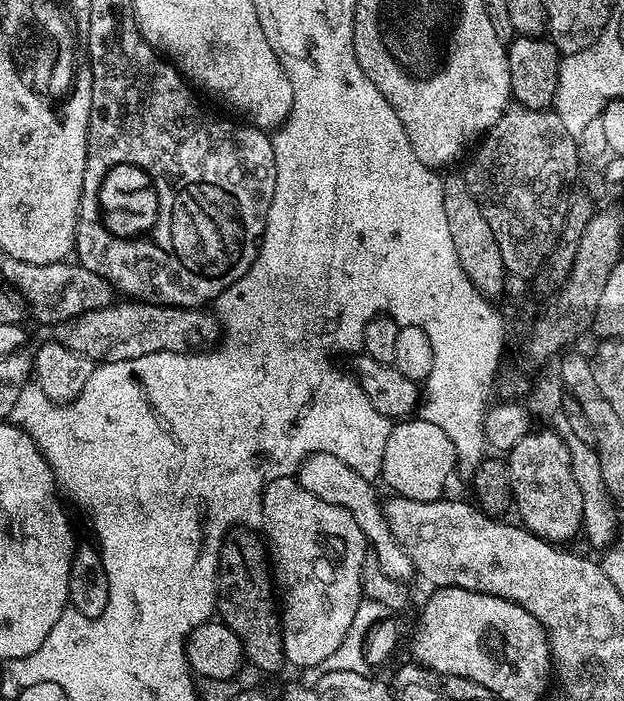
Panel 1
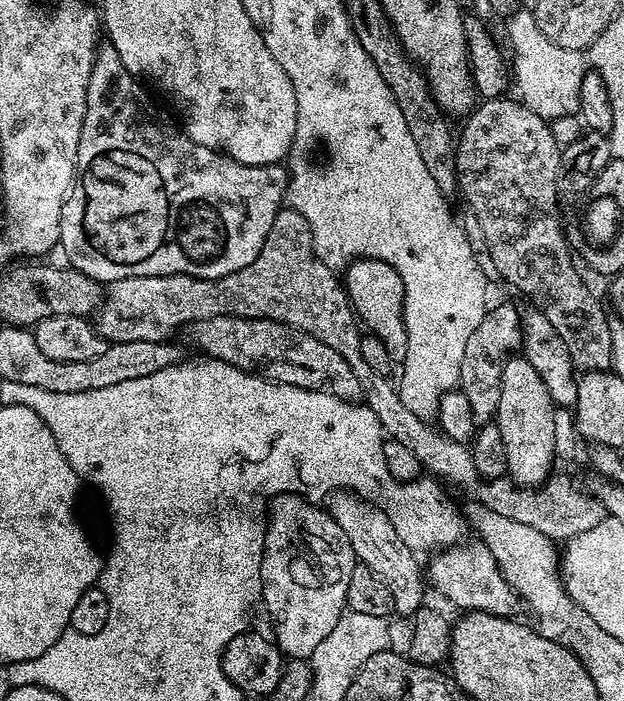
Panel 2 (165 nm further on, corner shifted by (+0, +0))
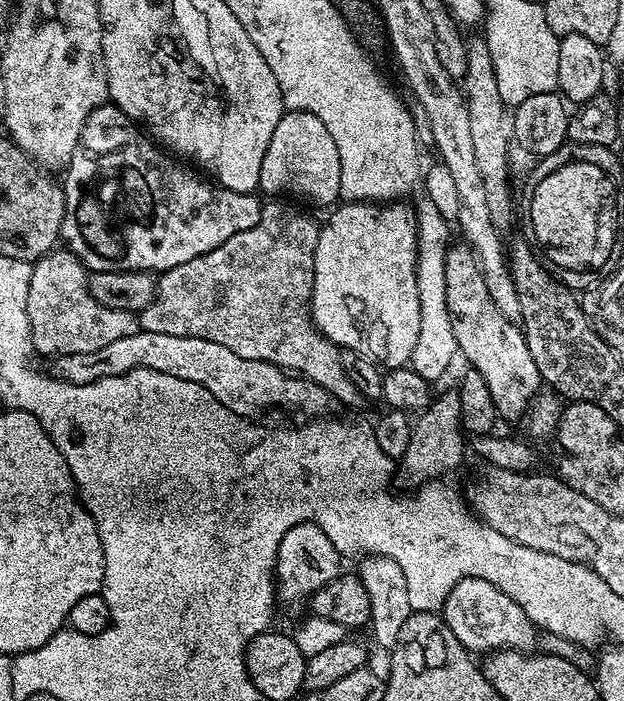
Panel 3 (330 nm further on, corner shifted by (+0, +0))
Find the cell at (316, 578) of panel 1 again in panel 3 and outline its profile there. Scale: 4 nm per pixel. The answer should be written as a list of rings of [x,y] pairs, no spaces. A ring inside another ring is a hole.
[[[299,524],[286,534],[282,534],[282,542],[278,546],[278,558],[276,559],[276,570],[274,583],[276,594],[281,605],[300,604],[311,601],[319,588],[331,584],[337,576],[341,575],[340,560],[342,553],[326,538],[322,528],[316,524]]]

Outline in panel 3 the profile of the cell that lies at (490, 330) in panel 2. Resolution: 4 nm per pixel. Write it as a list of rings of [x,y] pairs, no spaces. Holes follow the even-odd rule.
[[[459,391],[444,392],[433,399],[429,407],[415,417],[410,446],[406,446],[406,454],[402,458],[404,464],[404,480],[408,486],[419,486],[425,482],[444,478],[447,472],[452,472],[464,460],[466,452],[466,436],[460,422]]]

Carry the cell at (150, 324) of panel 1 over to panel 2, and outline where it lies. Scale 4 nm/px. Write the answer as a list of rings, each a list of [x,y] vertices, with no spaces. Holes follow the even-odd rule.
[[[219,316],[188,325],[186,335],[198,351],[208,355],[205,357],[261,376],[263,380],[298,386],[353,402],[359,401],[364,395],[362,382],[358,382],[358,374],[354,374],[350,362],[346,362],[338,350],[330,350],[326,342],[318,342],[318,338],[306,334],[301,328],[292,328],[289,324],[273,320]]]

